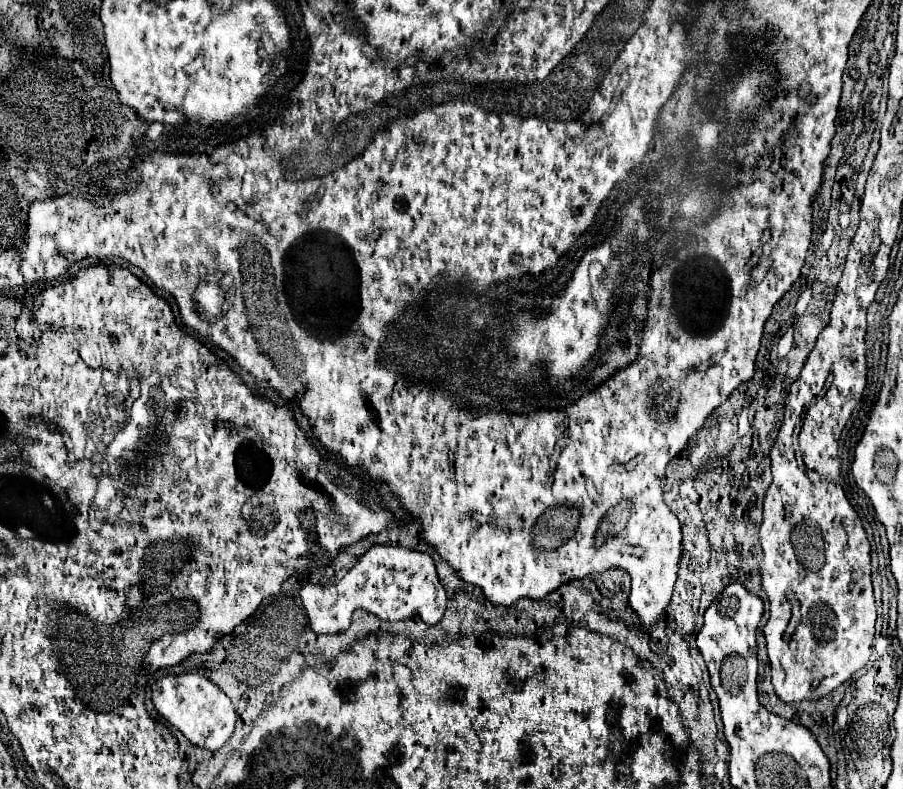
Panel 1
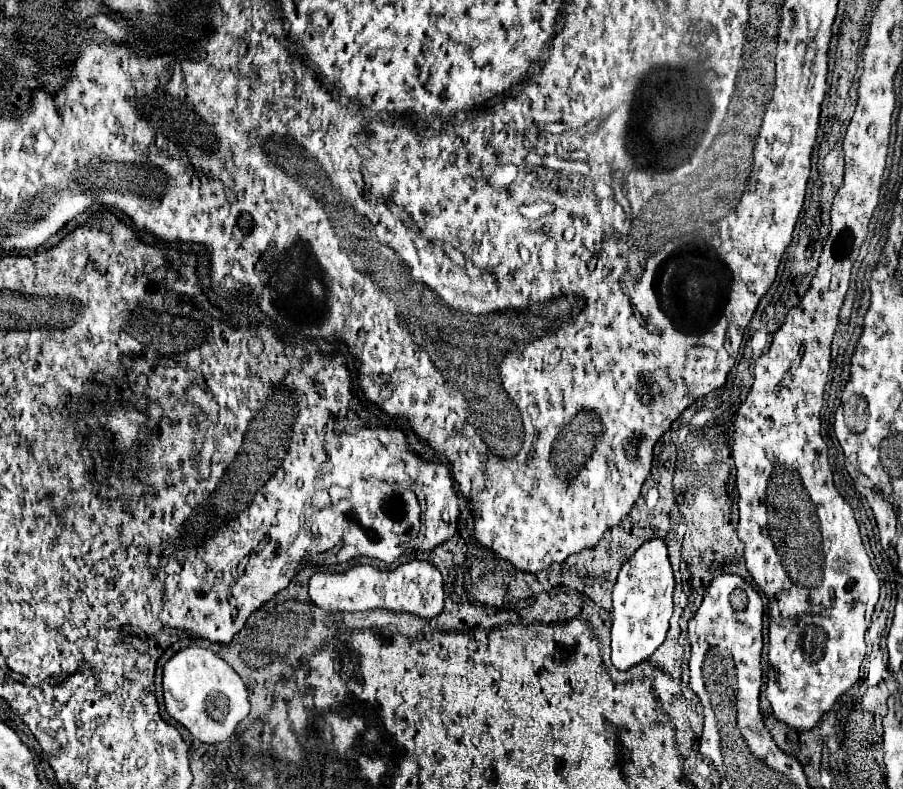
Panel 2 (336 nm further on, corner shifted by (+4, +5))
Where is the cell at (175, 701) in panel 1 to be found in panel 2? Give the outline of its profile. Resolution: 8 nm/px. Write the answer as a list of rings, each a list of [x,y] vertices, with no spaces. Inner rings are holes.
[[[187,647],[175,653],[163,667],[163,697],[167,713],[181,723],[201,743],[221,743],[229,739],[237,723],[247,717],[247,689],[239,675],[213,651]]]

